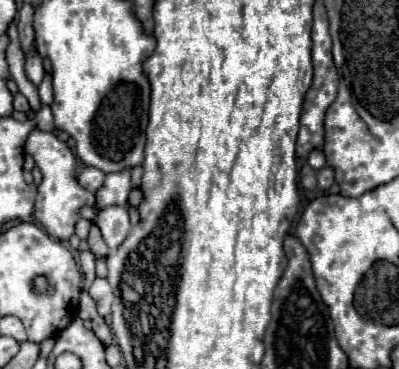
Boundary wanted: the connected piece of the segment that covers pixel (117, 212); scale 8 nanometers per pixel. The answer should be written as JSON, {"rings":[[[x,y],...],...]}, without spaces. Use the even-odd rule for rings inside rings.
{"rings":[[[110,205],[98,211],[98,217],[94,221],[100,231],[104,241],[112,251],[116,251],[126,235],[130,235],[130,219],[128,219],[128,209],[124,205]]]}

